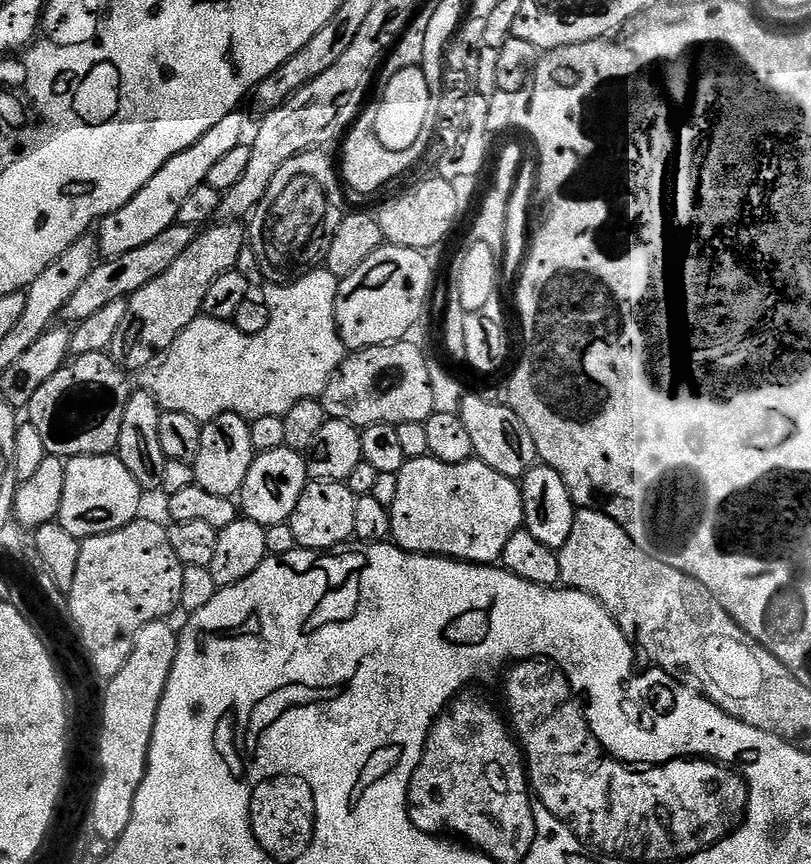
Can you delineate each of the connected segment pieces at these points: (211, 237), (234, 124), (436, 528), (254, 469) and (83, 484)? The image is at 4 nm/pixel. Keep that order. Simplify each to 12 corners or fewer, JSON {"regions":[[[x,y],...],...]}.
{"regions":[[[243,223],[205,227],[128,297],[110,349],[135,374],[203,313],[235,269]],[[237,110],[170,158],[99,221],[101,257],[138,250],[177,223],[182,201],[245,143]],[[475,458],[407,460],[391,539],[495,565],[524,528],[520,484]],[[301,453],[253,459],[239,507],[263,528],[287,524],[308,485]],[[119,455],[74,456],[58,523],[78,541],[141,515]]]}

